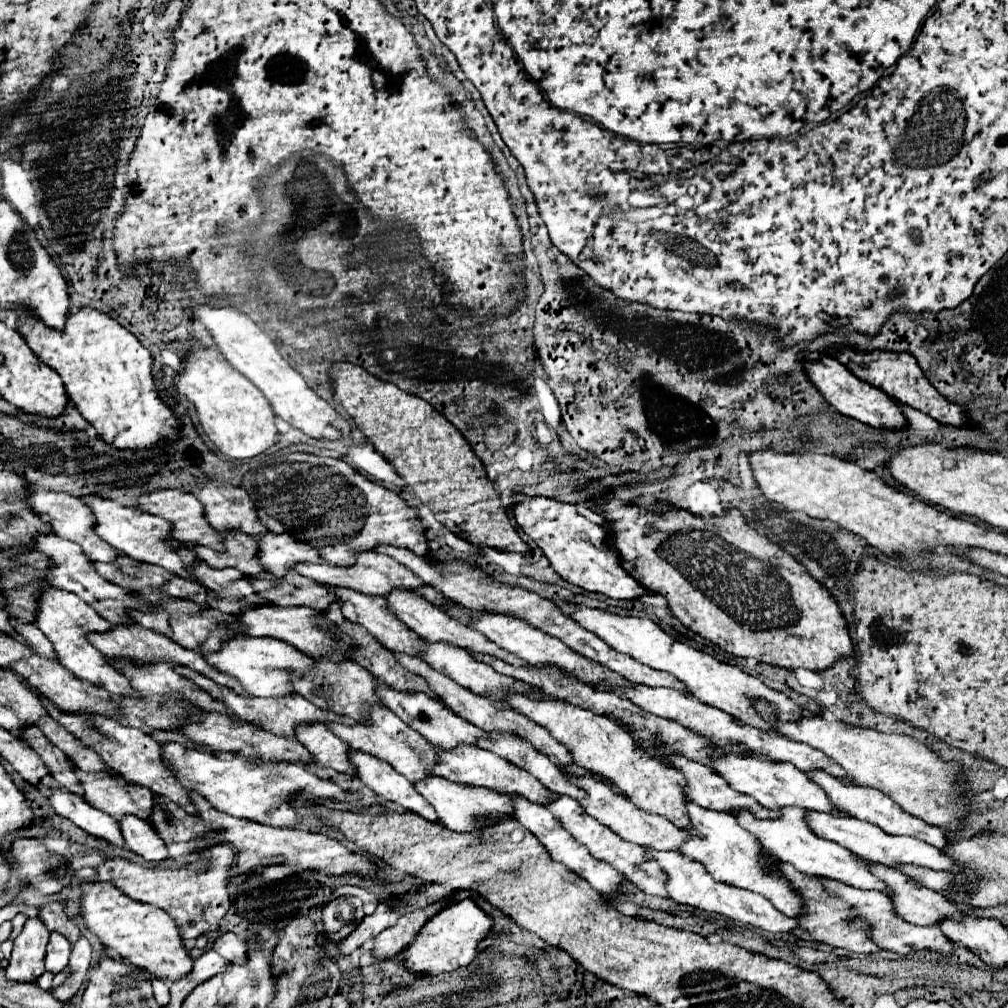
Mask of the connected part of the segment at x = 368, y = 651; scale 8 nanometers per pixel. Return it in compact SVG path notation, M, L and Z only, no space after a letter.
M334 603L334 605L330 605L330 611L326 611L324 613L324 617L326 619L330 619L330 621L334 621L336 625L338 625L338 629L342 629L342 631L346 631L352 639L356 639L358 641L358 647L354 647L352 651L350 651L350 655L352 655L352 659L356 661L356 663L360 663L362 667L366 667L374 677L378 677L378 679L384 679L384 683L388 685L388 687L392 687L392 689L396 689L396 691L406 691L406 693L426 693L426 695L430 695L432 699L440 699L430 687L428 687L428 683L420 677L420 675L416 675L416 673L410 673L408 669L404 669L404 667L400 667L400 663L396 661L396 657L394 657L394 653L390 651L390 649L386 649L378 639L374 639L374 635L370 635L366 629L362 629L362 625L358 625L358 623L350 623L344 615L342 615L342 611L340 611L340 603Z

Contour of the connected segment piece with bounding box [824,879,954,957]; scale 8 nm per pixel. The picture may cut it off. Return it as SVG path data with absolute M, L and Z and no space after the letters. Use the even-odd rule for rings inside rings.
M824 879L824 887L828 891L834 891L836 895L840 895L842 899L846 899L846 903L850 903L852 909L860 915L860 919L866 919L866 923L870 923L870 935L874 935L874 939L878 939L878 943L882 943L882 949L898 953L900 957L906 957L912 951L922 951L922 949L938 951L938 953L944 953L944 955L954 953L954 943L938 927L918 927L918 925L904 921L900 915L896 915L892 899L890 899L888 893L862 891L862 889L846 887L844 883L838 883L838 881L832 881L832 879Z

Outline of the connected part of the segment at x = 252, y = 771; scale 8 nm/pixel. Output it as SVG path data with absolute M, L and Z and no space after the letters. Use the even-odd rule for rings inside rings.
M166 743L162 747L164 747L162 749L164 763L178 773L178 781L188 791L200 793L202 797L210 801L212 807L232 817L250 819L250 821L270 825L270 827L286 827L286 829L296 827L302 823L302 817L296 815L290 801L300 791L306 791L314 799L346 801L346 803L354 803L358 809L364 807L358 795L352 795L340 789L332 781L324 781L316 777L312 771L304 769L302 765L286 763L286 767L266 767L266 763L258 765L258 763L244 761L240 755L232 755L232 753L210 755L210 753L202 753L196 749L186 749L180 743Z

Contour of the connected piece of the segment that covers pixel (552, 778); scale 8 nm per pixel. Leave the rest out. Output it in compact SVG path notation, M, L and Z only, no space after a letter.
M488 733L488 735L490 735L488 739L478 739L480 749L492 751L500 755L502 759L510 761L512 765L526 769L530 775L534 775L540 783L544 783L550 791L558 795L568 795L578 801L586 797L586 793L580 787L572 785L558 771L558 767L554 767L550 759L546 759L546 755L542 755L540 751L534 751L534 747L526 743L526 739L518 739L516 735L500 735L500 733Z

